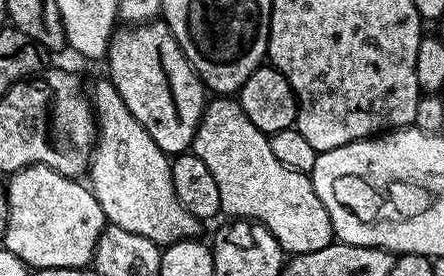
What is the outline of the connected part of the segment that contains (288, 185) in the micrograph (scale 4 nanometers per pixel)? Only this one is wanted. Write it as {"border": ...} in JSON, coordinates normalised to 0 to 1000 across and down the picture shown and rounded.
{"border":[[[480,351],[464,370],[430,547],[432,558],[446,562],[457,598],[466,598],[466,612],[475,612],[475,630],[484,638],[484,656],[493,670],[500,768],[525,793],[559,793],[572,808],[590,808],[619,859],[619,873],[628,873],[635,913],[653,928],[709,917],[709,902],[727,902],[739,880],[752,877],[745,786],[736,757],[727,757],[718,699],[709,699],[703,645],[664,612],[646,612],[646,598],[624,580],[619,554],[610,554],[606,493],[574,467],[574,453],[565,453],[556,409],[547,409],[532,355]]]}

